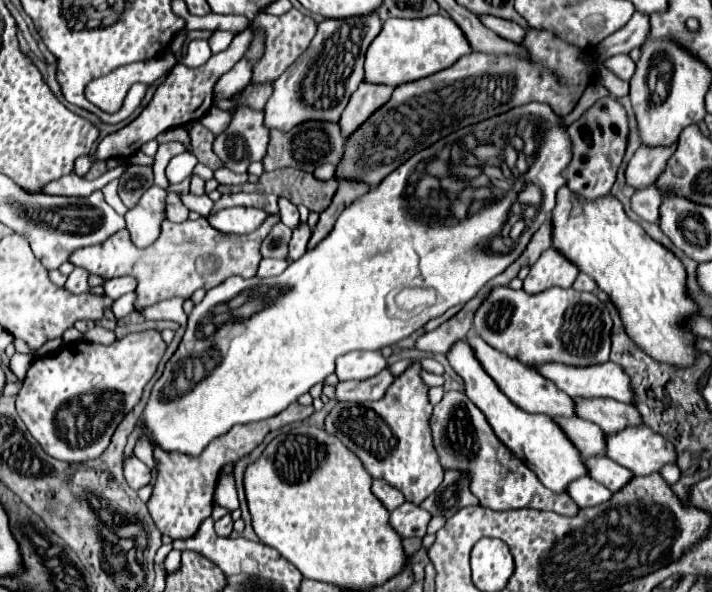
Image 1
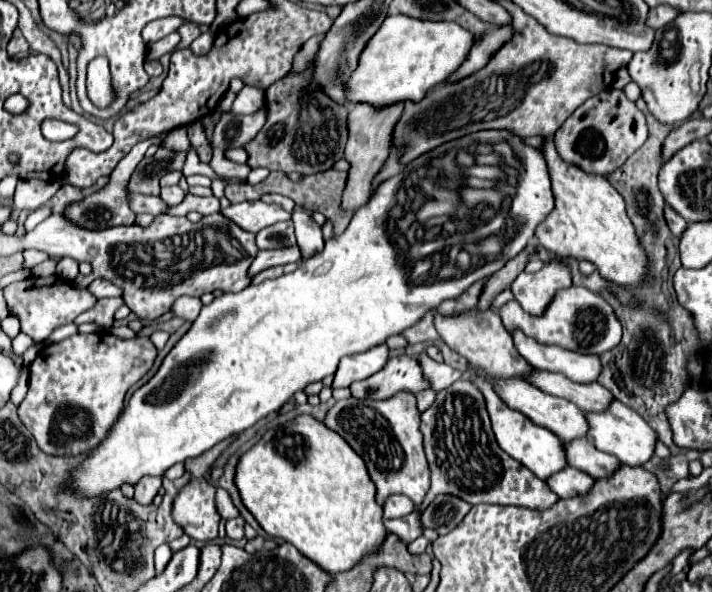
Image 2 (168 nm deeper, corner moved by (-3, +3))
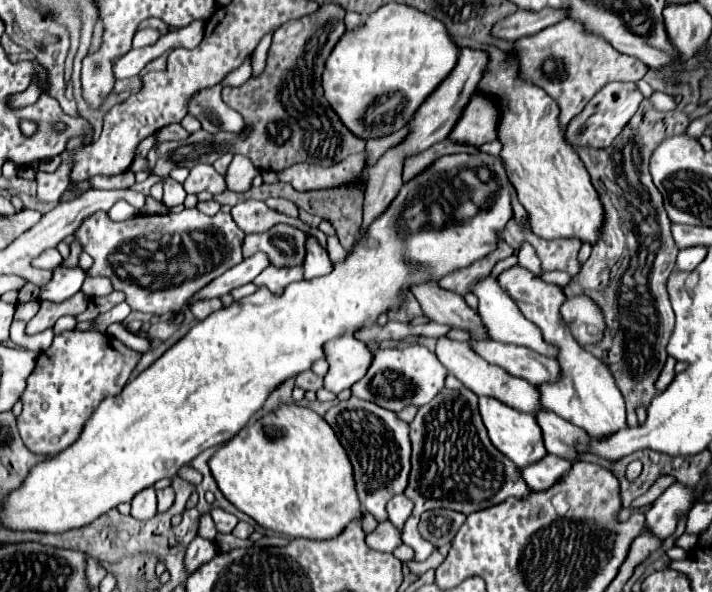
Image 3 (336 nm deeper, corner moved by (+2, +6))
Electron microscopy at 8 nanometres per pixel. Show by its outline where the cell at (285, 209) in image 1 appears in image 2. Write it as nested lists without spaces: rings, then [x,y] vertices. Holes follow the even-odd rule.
[[[294,211],[292,213],[292,221],[294,221],[294,227],[296,227],[296,239],[298,239],[298,245],[300,245],[302,259],[304,257],[312,257],[312,253],[318,253],[320,249],[324,249],[322,229],[312,219],[310,213]]]

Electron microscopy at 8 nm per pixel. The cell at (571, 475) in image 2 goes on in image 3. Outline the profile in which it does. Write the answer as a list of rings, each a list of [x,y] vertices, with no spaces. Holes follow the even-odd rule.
[[[549,454],[549,458],[543,458],[543,462],[523,468],[523,478],[525,478],[527,486],[533,488],[533,490],[549,490],[569,470],[571,470],[569,460]]]

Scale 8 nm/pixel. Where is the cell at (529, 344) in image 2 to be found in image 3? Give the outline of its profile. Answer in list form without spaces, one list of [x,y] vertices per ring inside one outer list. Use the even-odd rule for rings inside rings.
[[[487,276],[485,280],[479,280],[479,282],[473,286],[473,292],[475,292],[477,298],[479,298],[479,314],[481,314],[483,322],[485,322],[485,326],[489,328],[489,334],[491,334],[493,340],[503,342],[503,344],[525,346],[525,348],[529,348],[529,350],[533,350],[533,352],[537,352],[537,354],[543,354],[543,356],[547,356],[547,358],[557,360],[559,348],[543,338],[541,330],[521,314],[521,310],[519,310],[519,308],[515,306],[515,302],[499,288],[499,284],[497,284],[497,280],[495,280],[493,276]]]

